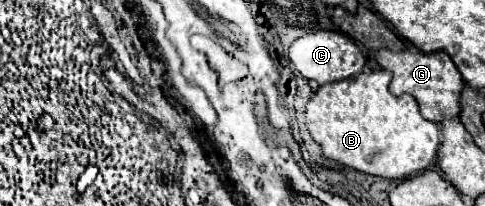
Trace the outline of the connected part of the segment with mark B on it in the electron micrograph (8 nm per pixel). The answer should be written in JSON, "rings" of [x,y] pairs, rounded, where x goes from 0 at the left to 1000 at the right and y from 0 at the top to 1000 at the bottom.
{"rings":[[[777,340],[761,359],[744,350],[740,369],[728,369],[720,388],[670,408],[649,447],[649,466],[633,505],[629,563],[633,563],[633,621],[645,680],[666,718],[670,767],[798,874],[839,864],[876,835],[889,806],[909,689],[905,612],[868,563],[864,505],[852,466],[843,456],[831,456],[827,476],[810,466],[802,447],[802,398],[806,398],[806,359],[798,340]]]}

